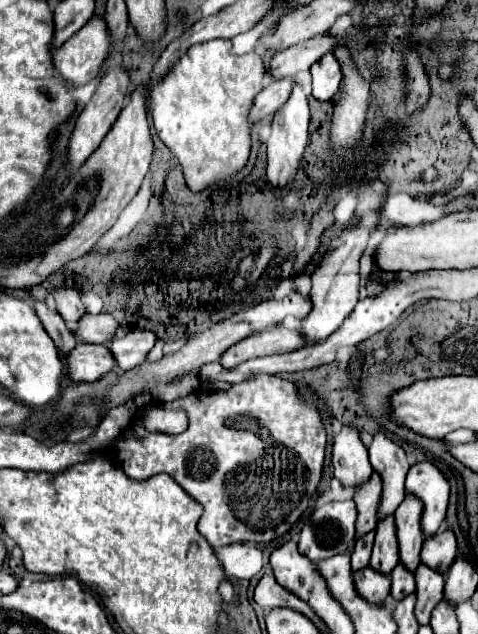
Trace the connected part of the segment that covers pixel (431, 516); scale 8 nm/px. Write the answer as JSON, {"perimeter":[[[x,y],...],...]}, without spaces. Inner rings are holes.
{"perimeter":[[[429,461],[415,463],[405,481],[405,491],[417,495],[423,501],[423,517],[421,517],[421,529],[423,535],[429,537],[435,533],[445,519],[447,503],[449,503],[449,479]]]}

